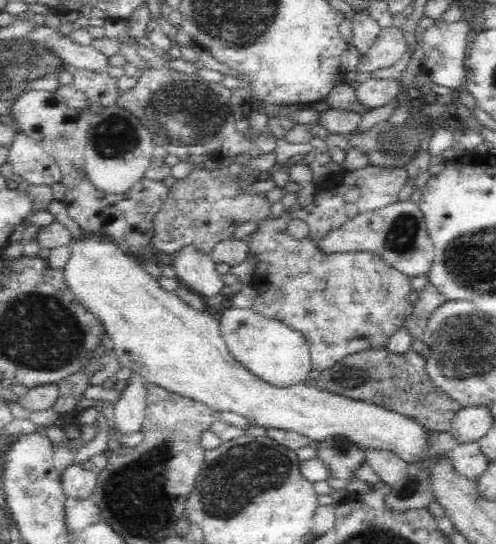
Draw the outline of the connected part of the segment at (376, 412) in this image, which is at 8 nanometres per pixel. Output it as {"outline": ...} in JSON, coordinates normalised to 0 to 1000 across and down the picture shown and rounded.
{"outline":[[[167,432],[159,439],[147,438],[139,454],[143,465],[127,494],[131,522],[145,533],[147,546],[208,597],[212,612],[228,627],[228,645],[242,673],[276,686],[294,710],[323,710],[343,722],[403,739],[435,759],[478,759],[532,787],[599,792],[631,814],[690,800],[732,822],[732,827],[768,825],[790,831],[806,838],[821,855],[859,840],[857,785],[817,761],[635,711],[550,710],[514,695],[462,651],[433,575],[419,570],[401,574],[377,561],[355,537],[339,537],[327,529],[319,515],[292,494],[284,476],[260,467],[232,443],[196,432]]]}

